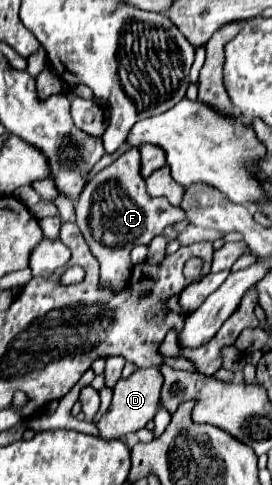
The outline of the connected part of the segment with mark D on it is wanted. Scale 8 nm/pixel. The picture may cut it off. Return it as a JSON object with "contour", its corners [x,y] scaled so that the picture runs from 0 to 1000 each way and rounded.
{"contour":[[[574,757],[551,761],[507,761],[471,781],[441,781],[419,794],[419,819],[397,839],[397,847],[368,860],[353,872],[375,905],[449,905],[471,893],[515,889],[574,852],[581,823],[588,823],[588,798],[596,798],[596,773]]]}

